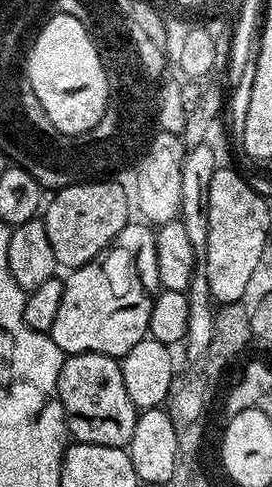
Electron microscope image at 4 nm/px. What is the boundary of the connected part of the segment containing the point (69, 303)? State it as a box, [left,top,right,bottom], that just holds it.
[51,221,158,357]

